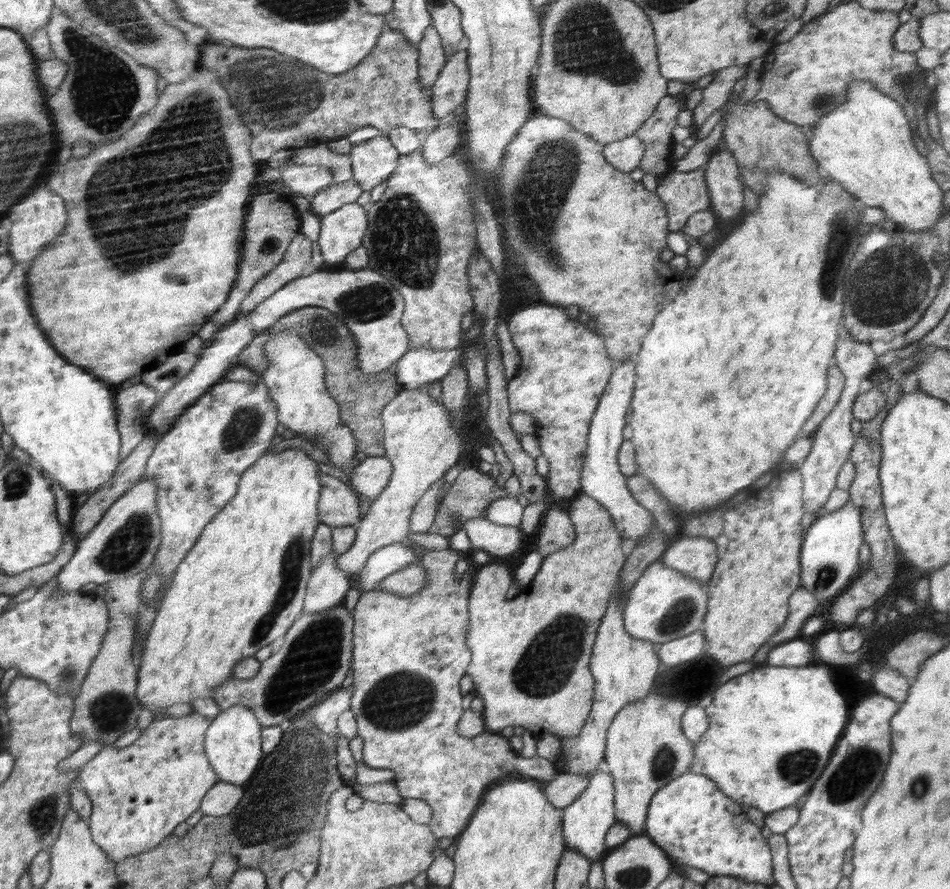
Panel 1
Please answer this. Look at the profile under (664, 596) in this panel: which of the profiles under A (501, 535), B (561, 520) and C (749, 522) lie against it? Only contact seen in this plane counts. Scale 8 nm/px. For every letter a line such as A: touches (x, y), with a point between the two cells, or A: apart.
A: apart
B: apart
C: touches (706, 606)

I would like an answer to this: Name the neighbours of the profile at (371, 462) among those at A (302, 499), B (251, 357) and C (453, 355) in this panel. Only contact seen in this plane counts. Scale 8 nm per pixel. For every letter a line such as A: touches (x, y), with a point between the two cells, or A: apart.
A: apart
B: touches (376, 456)
C: apart

